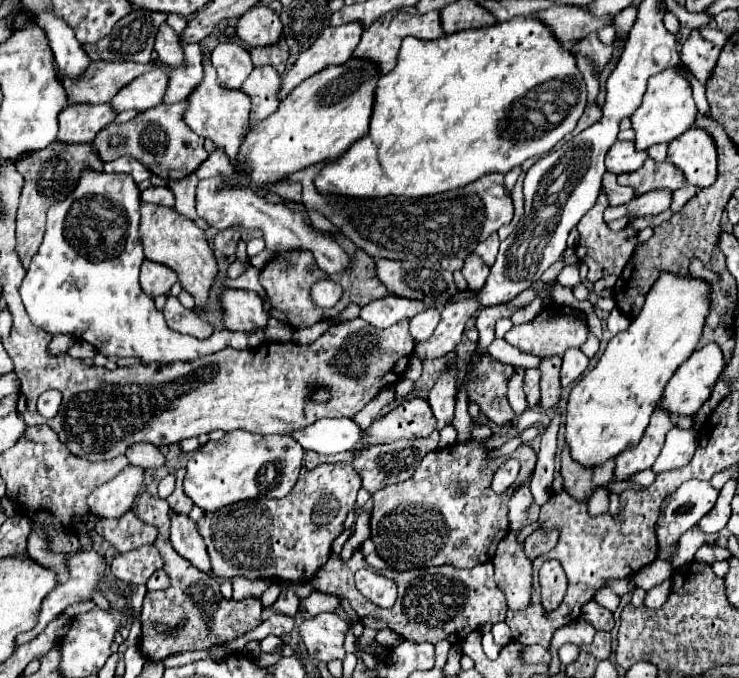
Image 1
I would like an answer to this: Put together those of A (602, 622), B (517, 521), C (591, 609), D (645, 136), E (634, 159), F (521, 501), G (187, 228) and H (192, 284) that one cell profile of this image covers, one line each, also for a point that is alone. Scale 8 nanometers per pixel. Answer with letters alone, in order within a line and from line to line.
A C
B F
D
E
G H

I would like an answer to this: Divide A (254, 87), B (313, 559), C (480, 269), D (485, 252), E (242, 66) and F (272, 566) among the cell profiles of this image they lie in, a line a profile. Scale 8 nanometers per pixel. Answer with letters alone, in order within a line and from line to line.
A
B F
C
D
E

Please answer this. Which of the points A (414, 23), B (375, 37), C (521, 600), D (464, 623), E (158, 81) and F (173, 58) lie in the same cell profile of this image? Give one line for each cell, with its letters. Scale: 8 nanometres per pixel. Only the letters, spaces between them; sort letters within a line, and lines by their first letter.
A B
C
D
E
F

